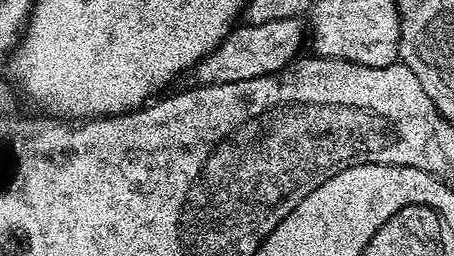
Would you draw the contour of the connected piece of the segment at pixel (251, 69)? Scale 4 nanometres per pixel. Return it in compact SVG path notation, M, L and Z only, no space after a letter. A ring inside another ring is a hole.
M300 18L283 21L267 21L267 25L234 26L225 40L207 57L203 57L193 68L192 78L203 87L213 83L230 83L231 81L247 81L251 77L275 75L284 71L290 63L302 54L301 46L307 43L307 27L301 24Z

